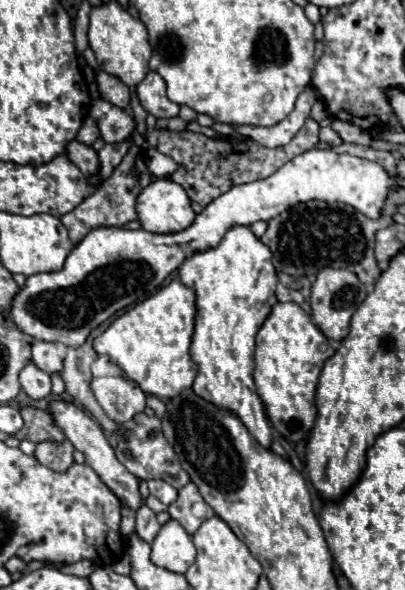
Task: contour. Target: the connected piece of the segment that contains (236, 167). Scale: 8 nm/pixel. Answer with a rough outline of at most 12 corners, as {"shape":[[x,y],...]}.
{"shape":[[308,117],[288,145],[158,131],[170,179],[206,207],[224,189],[276,173],[316,149]]}

